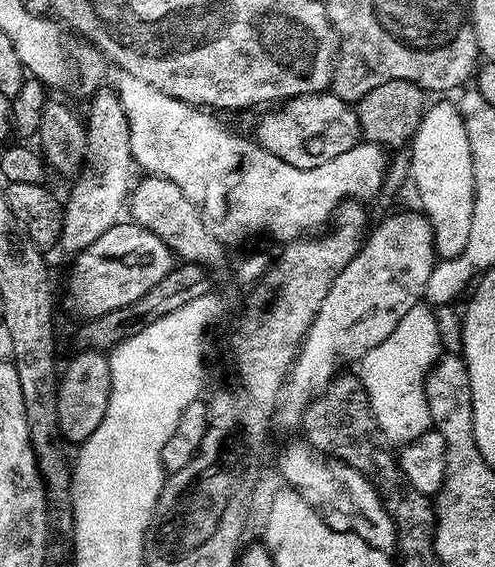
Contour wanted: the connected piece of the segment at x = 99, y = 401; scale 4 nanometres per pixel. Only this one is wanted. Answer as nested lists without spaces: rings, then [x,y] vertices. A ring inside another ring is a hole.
[[[82,349],[70,359],[66,372],[58,379],[58,432],[70,445],[80,445],[96,428],[108,413],[108,401],[112,393],[112,369],[110,356],[105,351]]]

